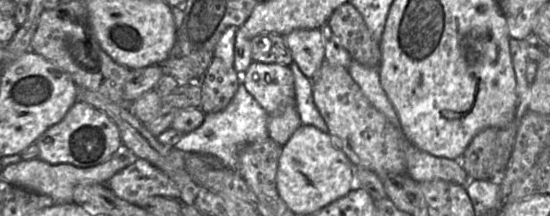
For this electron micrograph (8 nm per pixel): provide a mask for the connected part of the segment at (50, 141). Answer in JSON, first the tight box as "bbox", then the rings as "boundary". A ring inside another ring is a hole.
{"bbox":[36,101,122,168],"boundary":[[[77,101],[66,116],[47,129],[36,141],[39,158],[49,164],[71,164],[80,168],[102,164],[115,155],[122,140],[117,125],[102,111]]]}

